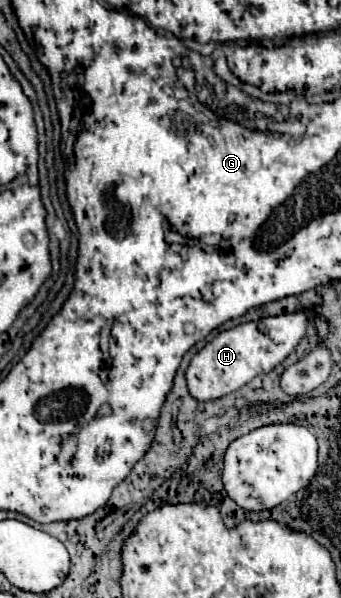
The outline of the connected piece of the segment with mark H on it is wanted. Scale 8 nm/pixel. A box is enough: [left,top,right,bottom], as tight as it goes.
[187,312,309,402]

